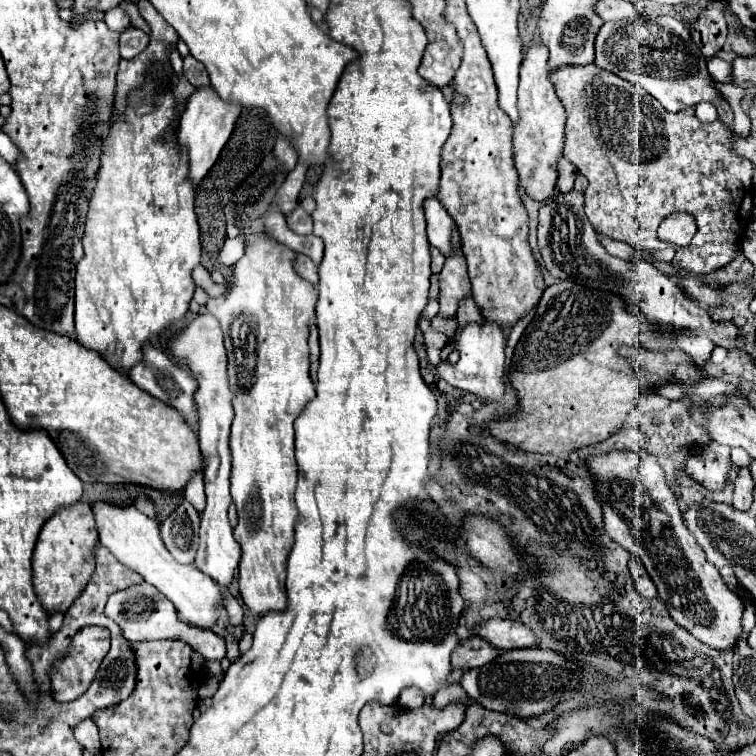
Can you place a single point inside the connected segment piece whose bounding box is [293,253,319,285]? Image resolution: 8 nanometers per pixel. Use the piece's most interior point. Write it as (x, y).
(303, 265)

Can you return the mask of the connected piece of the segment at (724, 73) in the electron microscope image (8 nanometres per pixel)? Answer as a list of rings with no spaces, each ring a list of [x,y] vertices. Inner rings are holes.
[[[711,57],[707,61],[707,69],[713,75],[713,79],[717,79],[717,83],[731,83],[733,81],[733,71],[731,65],[719,57]]]

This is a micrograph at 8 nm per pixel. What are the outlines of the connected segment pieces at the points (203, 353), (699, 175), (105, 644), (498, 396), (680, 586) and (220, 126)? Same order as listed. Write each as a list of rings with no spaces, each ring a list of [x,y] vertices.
[[[201,313],[195,321],[191,321],[169,345],[175,359],[189,367],[195,375],[199,387],[195,393],[195,401],[199,405],[199,447],[203,455],[203,481],[207,505],[201,515],[201,531],[199,531],[199,549],[193,565],[209,575],[219,587],[229,587],[235,569],[241,559],[241,547],[233,537],[233,527],[227,519],[227,507],[231,503],[229,495],[229,473],[231,473],[231,449],[229,449],[229,429],[233,421],[231,399],[233,393],[227,383],[227,355],[223,347],[223,331],[219,321],[209,313]]]
[[[587,63],[587,65],[565,65],[565,67],[559,67],[551,73],[551,83],[555,87],[555,93],[557,97],[561,99],[563,107],[565,107],[565,113],[567,113],[567,121],[565,121],[565,157],[577,165],[579,173],[583,173],[589,181],[589,187],[585,189],[585,215],[587,219],[591,221],[593,229],[609,239],[615,239],[615,241],[623,241],[623,243],[629,243],[631,247],[635,247],[637,251],[651,251],[651,249],[665,249],[665,243],[657,237],[657,227],[659,223],[673,215],[673,213],[679,213],[679,211],[685,211],[685,213],[691,213],[697,221],[697,233],[693,237],[693,241],[685,247],[677,247],[675,251],[675,259],[671,261],[675,267],[681,267],[689,273],[695,273],[699,277],[727,265],[733,255],[737,253],[739,249],[739,243],[741,243],[741,237],[743,237],[743,229],[747,227],[749,219],[751,219],[751,211],[753,211],[753,185],[751,185],[751,177],[753,177],[753,165],[751,161],[739,157],[733,149],[733,131],[731,127],[727,127],[723,121],[713,121],[713,123],[699,123],[697,117],[695,117],[695,111],[693,109],[683,109],[679,113],[667,113],[659,101],[655,101],[647,91],[639,89],[637,85],[631,85],[629,81],[623,81],[621,77],[613,75],[613,73],[605,73],[603,69],[599,69],[595,63]]]
[[[84,627],[73,637],[71,653],[67,653],[67,661],[63,665],[55,665],[55,673],[51,673],[51,685],[55,691],[55,700],[61,703],[73,701],[87,690],[87,685],[93,681],[99,663],[107,655],[109,649],[109,633],[103,627]]]
[[[483,323],[483,325],[467,325],[461,333],[455,335],[455,347],[459,351],[459,361],[455,365],[449,365],[443,361],[437,369],[439,377],[445,379],[449,385],[463,389],[467,393],[477,395],[481,401],[487,403],[503,403],[505,395],[505,381],[503,381],[503,361],[505,361],[505,333],[493,325],[493,323]]]
[[[609,451],[603,455],[591,455],[585,459],[585,467],[595,483],[595,497],[601,503],[603,509],[603,527],[605,533],[623,549],[627,549],[631,555],[635,555],[647,573],[651,575],[653,583],[657,585],[659,597],[665,601],[671,617],[685,627],[691,635],[695,635],[699,641],[707,643],[713,649],[731,649],[737,645],[737,637],[741,633],[741,613],[743,605],[739,597],[729,591],[719,575],[719,571],[705,561],[703,551],[699,549],[699,543],[689,533],[683,513],[679,509],[679,501],[675,493],[671,491],[665,471],[661,469],[655,455],[649,451]]]
[[[199,87],[189,99],[187,107],[179,119],[179,131],[177,131],[177,141],[179,147],[187,149],[189,155],[189,181],[193,185],[199,185],[203,177],[213,169],[213,165],[219,159],[219,153],[223,151],[227,139],[233,133],[235,121],[241,113],[239,105],[231,105],[219,99],[219,95],[211,87]]]

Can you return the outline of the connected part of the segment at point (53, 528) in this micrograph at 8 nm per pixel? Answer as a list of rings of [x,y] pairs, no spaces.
[[[73,503],[69,507],[59,507],[43,525],[37,547],[33,553],[33,587],[47,609],[47,613],[65,613],[71,601],[79,595],[79,589],[87,585],[93,573],[93,549],[97,543],[95,519],[91,517],[91,509],[87,503]]]

